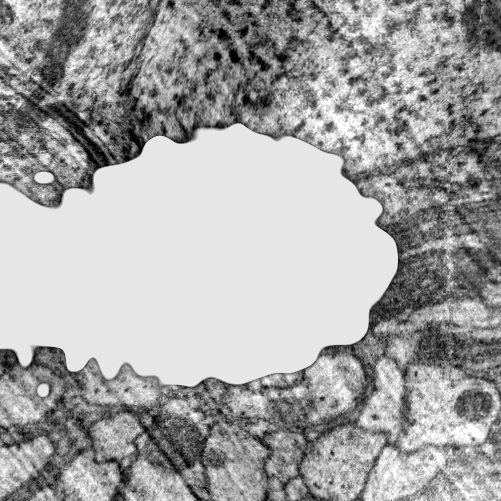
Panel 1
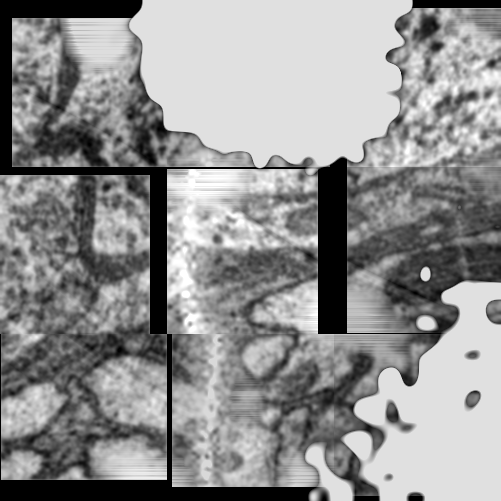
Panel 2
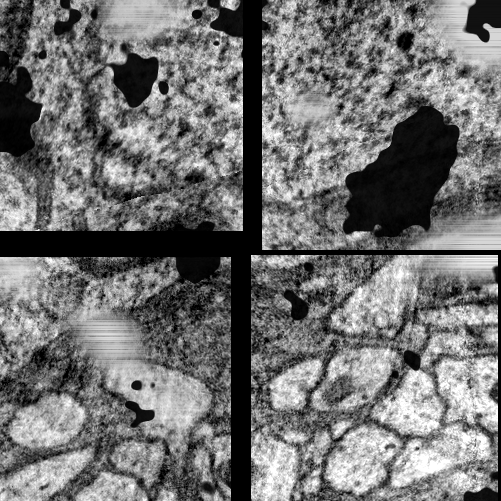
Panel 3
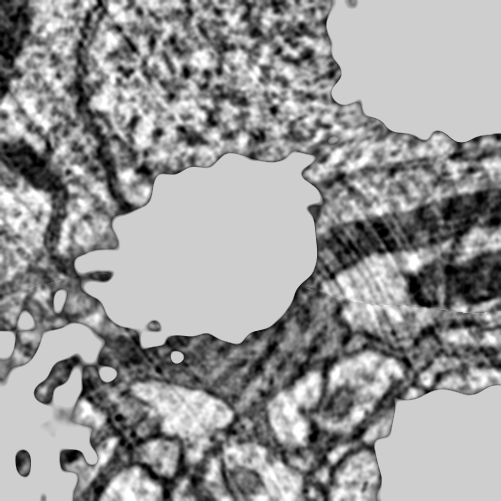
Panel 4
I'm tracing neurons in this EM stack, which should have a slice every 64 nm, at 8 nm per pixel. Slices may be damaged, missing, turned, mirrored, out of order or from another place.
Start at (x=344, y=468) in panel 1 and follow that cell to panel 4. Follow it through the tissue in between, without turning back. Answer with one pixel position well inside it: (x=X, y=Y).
(x=356, y=488)

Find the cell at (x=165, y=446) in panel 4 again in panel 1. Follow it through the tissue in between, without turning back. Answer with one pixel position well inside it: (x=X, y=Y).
(x=113, y=438)

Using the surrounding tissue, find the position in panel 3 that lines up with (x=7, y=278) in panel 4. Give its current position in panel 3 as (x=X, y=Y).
(x=35, y=291)

